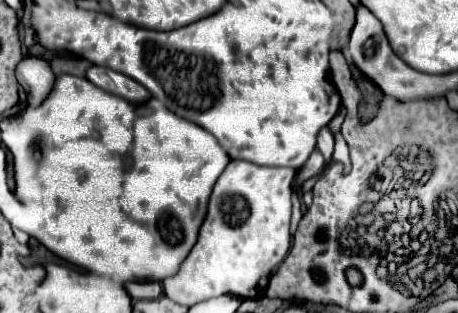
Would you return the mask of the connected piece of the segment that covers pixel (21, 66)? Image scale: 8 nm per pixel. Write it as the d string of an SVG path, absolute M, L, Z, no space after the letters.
M30 55L18 63L16 79L28 91L28 103L36 107L48 97L56 77L52 65L46 59Z

